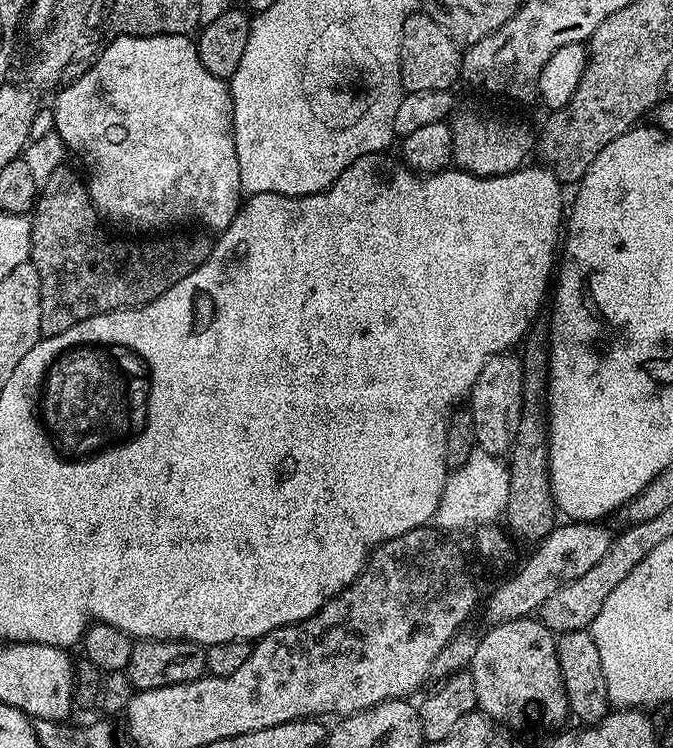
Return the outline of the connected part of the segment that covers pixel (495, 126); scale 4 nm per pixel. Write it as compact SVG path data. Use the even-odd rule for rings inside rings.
M474 112L457 113L452 125L452 157L459 171L472 173L475 176L504 176L521 167L534 146L534 136L529 130L514 122L496 120Z

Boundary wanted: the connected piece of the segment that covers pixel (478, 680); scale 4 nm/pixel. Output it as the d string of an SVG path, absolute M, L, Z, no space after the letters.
M523 616L517 620L507 620L491 625L488 633L480 636L474 650L470 671L474 678L476 703L479 711L495 720L505 729L524 728L527 724L537 724L540 728L559 729L564 719L569 719L568 691L562 678L562 670L556 653L556 636L539 618Z

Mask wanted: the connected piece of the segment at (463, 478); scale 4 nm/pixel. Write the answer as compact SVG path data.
M479 450L472 451L463 466L449 471L448 481L444 483L440 505L434 517L437 529L445 533L460 532L463 528L479 529L481 526L491 525L496 519L503 517L508 511L508 499L510 498L510 474L507 463L499 456L491 456L489 452Z

